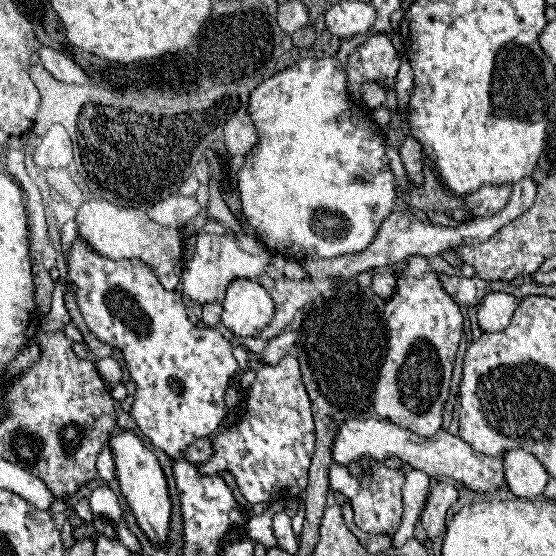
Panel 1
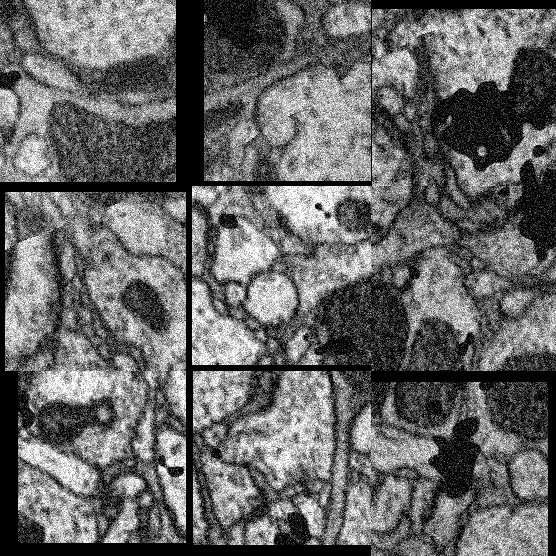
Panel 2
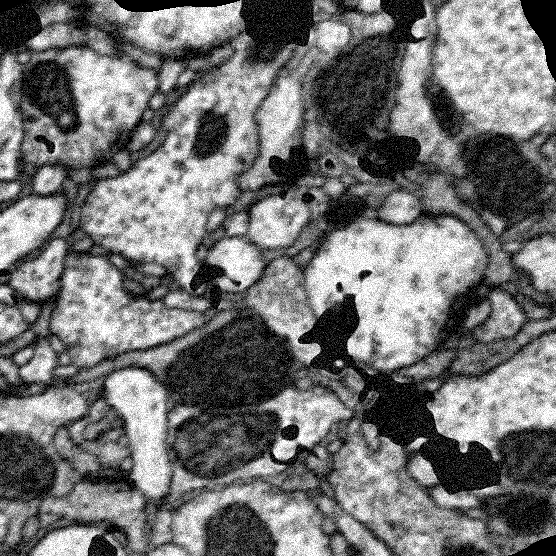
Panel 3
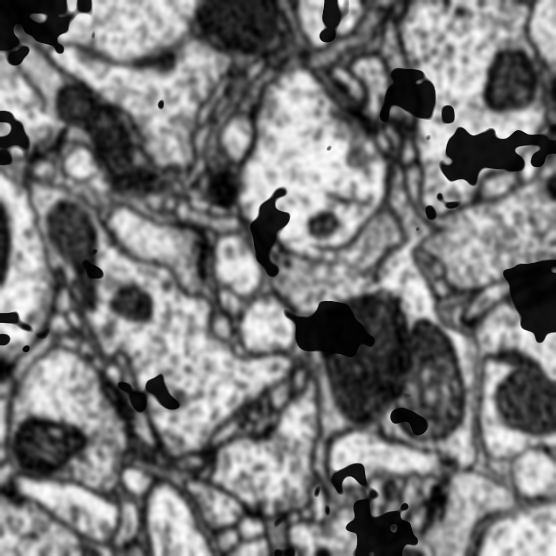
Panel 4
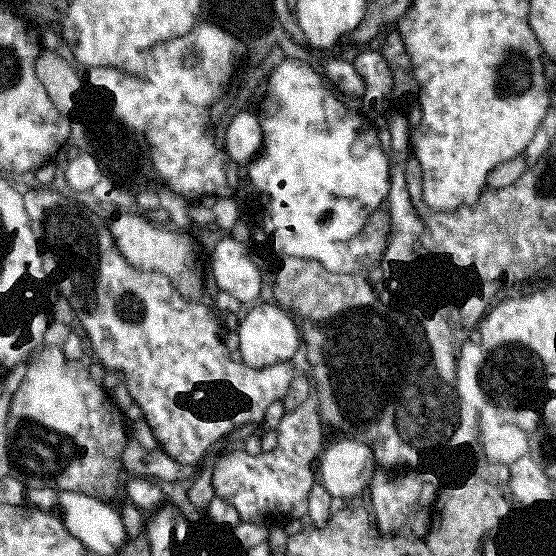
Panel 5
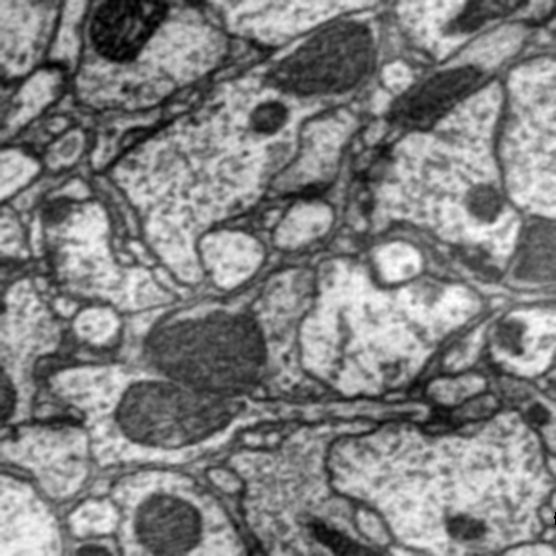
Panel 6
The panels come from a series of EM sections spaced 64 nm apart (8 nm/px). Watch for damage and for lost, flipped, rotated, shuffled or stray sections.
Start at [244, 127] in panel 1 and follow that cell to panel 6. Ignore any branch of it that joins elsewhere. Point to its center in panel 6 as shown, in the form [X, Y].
[393, 262]

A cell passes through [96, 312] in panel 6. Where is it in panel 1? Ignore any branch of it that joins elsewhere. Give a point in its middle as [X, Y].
[445, 455]

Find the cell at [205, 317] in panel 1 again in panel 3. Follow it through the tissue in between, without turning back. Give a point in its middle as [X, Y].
[236, 226]

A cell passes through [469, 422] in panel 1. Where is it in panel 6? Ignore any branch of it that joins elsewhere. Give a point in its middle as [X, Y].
[172, 540]

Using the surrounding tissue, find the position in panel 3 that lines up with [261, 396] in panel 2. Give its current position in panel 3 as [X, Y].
[136, 279]

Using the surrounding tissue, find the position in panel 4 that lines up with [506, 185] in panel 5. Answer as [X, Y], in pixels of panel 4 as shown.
[505, 192]

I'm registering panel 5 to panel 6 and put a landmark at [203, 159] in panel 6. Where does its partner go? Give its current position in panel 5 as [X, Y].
[171, 367]

